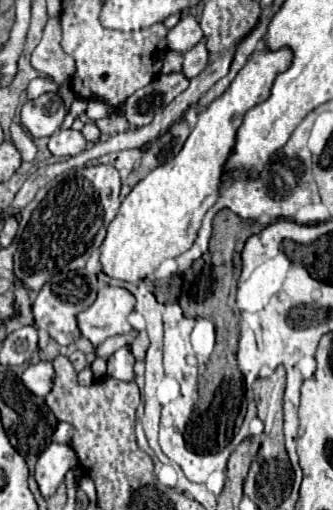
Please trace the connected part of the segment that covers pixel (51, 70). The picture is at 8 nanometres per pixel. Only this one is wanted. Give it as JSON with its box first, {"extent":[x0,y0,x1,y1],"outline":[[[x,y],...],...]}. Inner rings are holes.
{"extent":[31,18,75,86],"outline":[[[49,18],[47,26],[45,26],[45,30],[43,30],[43,38],[41,38],[39,46],[37,46],[37,48],[33,50],[33,54],[31,54],[31,64],[33,64],[33,68],[37,68],[39,72],[49,74],[59,86],[61,86],[61,84],[69,86],[69,84],[71,84],[71,76],[75,74],[75,60],[63,52],[63,48],[61,48],[59,42],[61,42],[61,24],[59,24],[59,18]]]}

